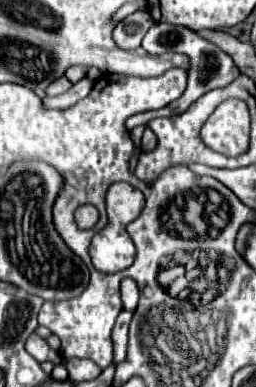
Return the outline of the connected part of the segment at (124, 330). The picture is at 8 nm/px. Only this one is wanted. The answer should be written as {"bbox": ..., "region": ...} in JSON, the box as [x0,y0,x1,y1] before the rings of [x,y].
{"bbox":[112,310,132,364],"region":[[[122,310],[118,320],[116,320],[116,326],[114,326],[114,332],[112,332],[112,340],[114,346],[113,362],[118,364],[126,358],[126,348],[128,348],[128,326],[130,326],[130,320],[132,320],[132,312],[130,310]]]}

